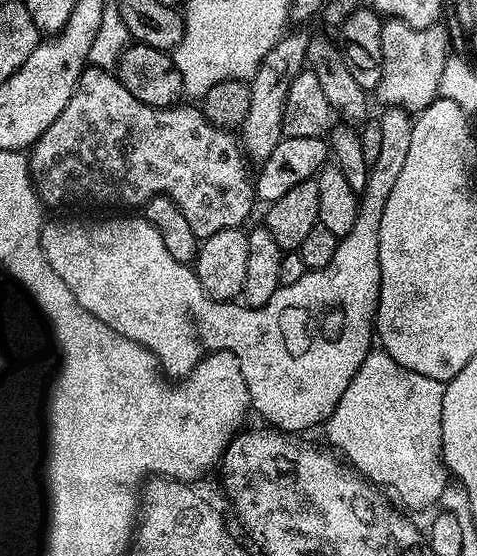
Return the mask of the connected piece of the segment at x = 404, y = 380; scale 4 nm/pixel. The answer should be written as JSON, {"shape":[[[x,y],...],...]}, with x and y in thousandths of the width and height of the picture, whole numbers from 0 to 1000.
{"shape":[[[782,628],[769,637],[765,649],[757,649],[757,664],[748,664],[740,685],[732,685],[732,700],[723,700],[715,721],[681,755],[686,790],[696,797],[692,802],[763,862],[803,879],[822,876],[830,894],[847,905],[847,914],[918,906],[941,876],[941,849],[929,829],[925,793],[929,700],[931,691],[922,683],[866,671],[832,656],[832,649],[824,649],[809,631]]]}

